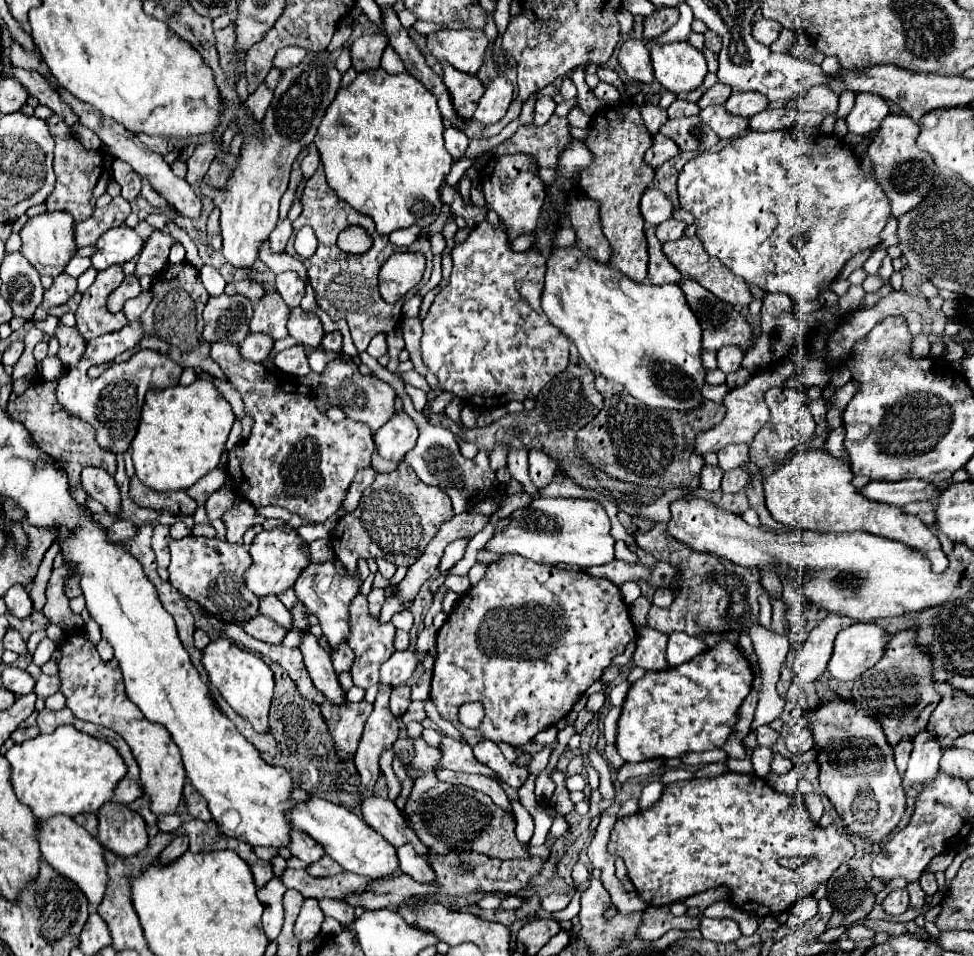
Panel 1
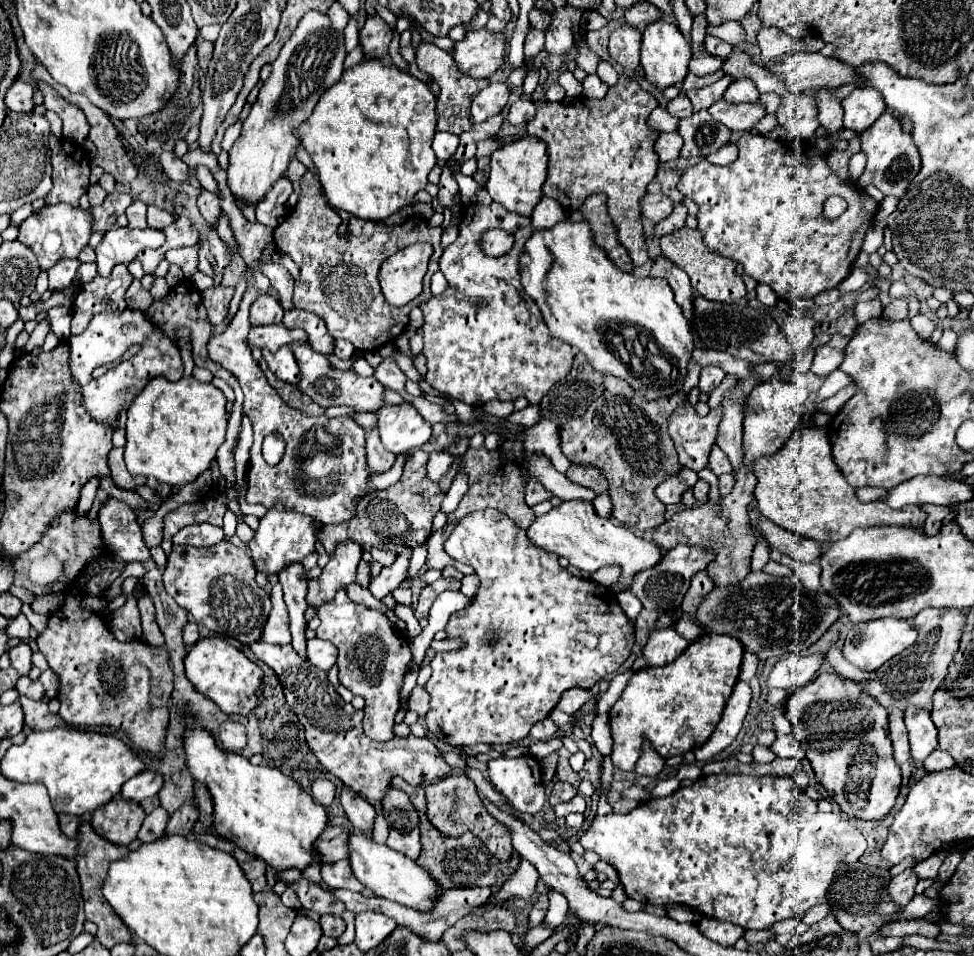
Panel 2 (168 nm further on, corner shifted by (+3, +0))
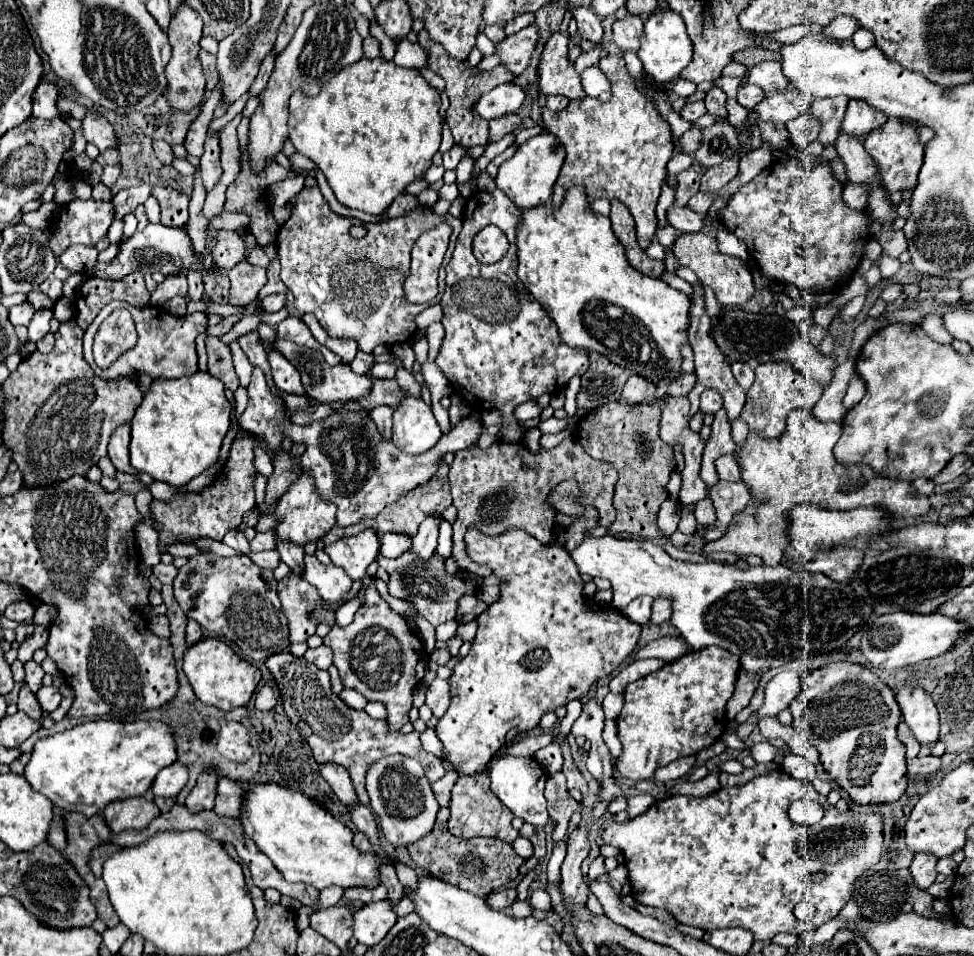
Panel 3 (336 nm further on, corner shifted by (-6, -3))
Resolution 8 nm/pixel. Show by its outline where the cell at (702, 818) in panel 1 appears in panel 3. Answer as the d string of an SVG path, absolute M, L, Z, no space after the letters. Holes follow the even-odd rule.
M776 770L742 786L720 788L704 798L670 796L658 800L636 818L626 818L624 822L610 820L602 832L602 840L624 854L634 900L668 910L680 924L698 926L706 932L742 926L754 934L754 940L770 940L778 932L802 934L836 916L852 898L854 880L882 856L882 824L878 810L838 812L824 796L814 792L814 800L824 806L824 818L814 826L802 826L790 820L788 806L804 794L806 782L784 770ZM802 900L810 900L816 906L816 916L808 924L804 922L804 930L796 930L798 918L794 908Z

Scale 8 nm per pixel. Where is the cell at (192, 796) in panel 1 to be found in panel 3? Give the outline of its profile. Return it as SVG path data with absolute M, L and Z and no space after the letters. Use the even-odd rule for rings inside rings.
M228 778L218 780L214 812L228 818L240 816L240 796L242 796L242 786L238 782L232 782Z

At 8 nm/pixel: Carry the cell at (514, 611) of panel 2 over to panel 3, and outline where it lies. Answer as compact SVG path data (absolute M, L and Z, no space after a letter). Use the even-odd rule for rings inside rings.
M470 526L464 540L466 554L476 564L492 568L494 576L500 578L500 600L476 616L476 638L468 656L460 658L452 668L452 676L448 678L450 708L440 718L436 734L444 744L444 760L462 774L476 774L486 770L490 758L506 744L510 730L524 734L536 728L546 712L554 712L570 700L584 698L592 684L610 676L634 652L642 626L630 622L616 608L590 604L582 592L584 580L562 546L540 544L534 536L518 528L492 536Z

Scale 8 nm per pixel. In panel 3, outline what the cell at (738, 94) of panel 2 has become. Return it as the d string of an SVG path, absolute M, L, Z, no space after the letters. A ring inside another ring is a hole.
M742 84L738 88L738 104L742 104L744 108L752 108L756 106L760 100L764 98L764 90L760 86L752 86L752 84Z

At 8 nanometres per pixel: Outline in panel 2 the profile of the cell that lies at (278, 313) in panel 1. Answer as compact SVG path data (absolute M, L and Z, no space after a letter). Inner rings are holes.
M259 295L251 303L251 323L253 325L271 325L271 323L281 323L285 315L285 309L279 305L279 299L271 295Z

